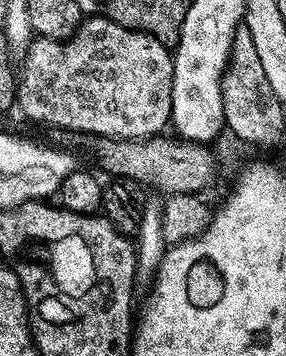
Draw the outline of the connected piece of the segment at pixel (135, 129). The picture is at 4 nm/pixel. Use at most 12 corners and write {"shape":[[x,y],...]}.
{"shape":[[103,16],[31,39],[16,108],[90,138],[171,123],[172,52]]}

